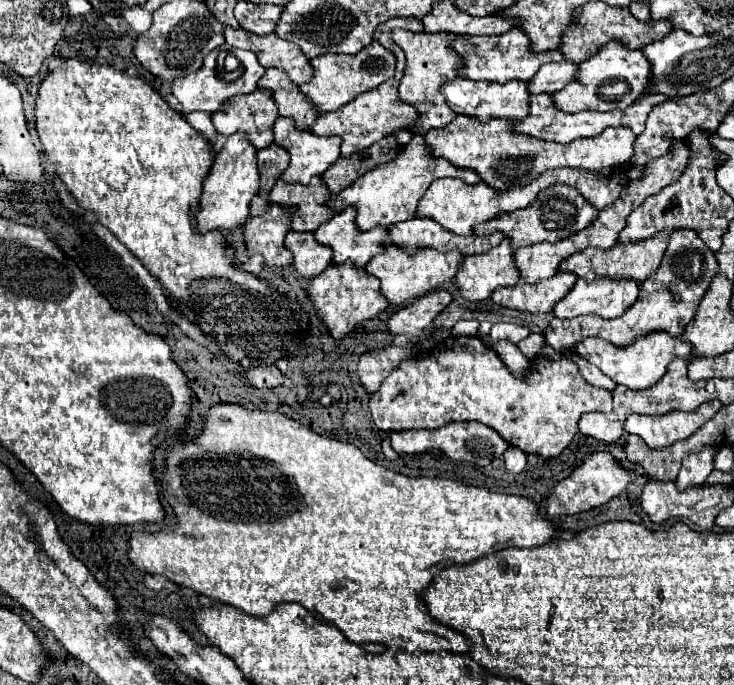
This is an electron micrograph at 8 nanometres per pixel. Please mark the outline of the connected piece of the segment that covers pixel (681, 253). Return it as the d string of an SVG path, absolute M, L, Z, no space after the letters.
M682 229L674 231L670 235L668 249L664 253L662 265L654 275L650 275L646 281L640 283L640 295L638 301L624 311L624 315L616 319L600 319L598 315L582 315L574 319L558 319L554 317L550 325L546 327L546 341L556 351L570 349L576 343L580 343L586 337L600 337L604 341L610 341L614 345L630 345L636 337L646 335L650 331L668 331L674 337L680 337L686 329L686 325L696 317L698 305L704 297L704 293L710 287L712 277L718 271L718 259L712 249L698 237L694 229Z

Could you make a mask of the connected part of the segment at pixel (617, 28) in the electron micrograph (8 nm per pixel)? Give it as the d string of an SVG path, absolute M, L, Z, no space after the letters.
M588 3L584 7L580 7L578 11L574 11L574 27L568 31L568 35L562 39L562 53L568 61L586 61L590 55L598 53L600 47L604 47L608 41L622 41L628 47L634 49L642 49L652 41L660 41L664 39L668 33L672 33L674 23L670 19L660 19L660 21L638 21L628 9L622 7L610 7L606 3Z

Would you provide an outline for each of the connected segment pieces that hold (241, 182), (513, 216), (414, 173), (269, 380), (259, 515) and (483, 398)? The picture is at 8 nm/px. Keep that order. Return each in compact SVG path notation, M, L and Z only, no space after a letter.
M232 133L228 135L224 147L218 151L210 175L204 183L204 193L200 197L200 213L198 231L206 233L212 229L228 229L234 231L236 225L244 225L250 213L250 201L260 191L260 173L256 161L256 147L248 141L246 133Z
M552 185L546 191L542 191L542 195L538 195L538 199L530 207L518 209L518 211L512 211L506 215L498 215L486 223L480 223L478 227L474 227L474 233L490 235L494 231L502 231L502 233L506 233L506 237L512 239L512 247L518 249L518 247L534 245L540 241L556 243L560 239L566 239L566 237L574 235L576 231L588 227L596 215L598 215L598 211L590 203L586 203L586 199L582 199L582 195L578 195L578 191L574 191L572 187L566 187L566 185Z
M414 135L412 141L398 153L398 157L392 163L368 171L366 175L362 175L362 179L358 179L358 183L346 187L346 191L342 191L340 195L332 195L330 207L342 211L346 205L354 205L358 209L356 225L362 231L368 231L376 225L390 227L394 223L414 219L418 201L422 199L430 183L440 177L458 177L466 183L480 183L480 175L474 169L454 167L448 159L438 159L430 155L430 145L426 145L424 135Z
M276 365L272 367L252 367L246 371L250 383L258 389L273 389L284 383L284 375Z
M218 405L212 407L210 415L206 417L204 431L194 437L194 441L174 445L166 455L166 471L162 475L162 493L170 501L170 505L176 511L177 522L171 526L163 526L160 530L148 532L145 530L134 531L130 537L130 559L146 573L158 573L168 577L170 581L190 587L210 599L218 599L226 605L232 605L236 609L242 609L244 613L266 617L274 607L280 603L296 601L308 607L312 613L320 613L328 623L336 625L350 641L362 645L362 643L380 643L388 649L402 649L402 651L428 651L428 653L440 653L440 651L456 651L456 653L470 653L470 639L454 631L428 613L426 603L422 601L422 593L430 587L436 573L450 565L464 565L472 563L474 559L480 559L484 555L490 555L494 551L500 551L504 547L540 547L554 539L558 533L558 525L544 519L538 511L538 505L520 495L504 495L504 493L492 493L488 489L464 485L460 481L444 479L444 477L418 477L412 479L394 473L386 467L380 467L378 463L364 457L364 453L350 443L340 443L328 437L322 437L314 433L310 427L304 427L302 423L272 411L250 411L242 405Z
M450 335L448 339L444 339L438 347L430 349L428 353L424 353L422 357L414 359L414 361L406 361L402 363L402 367L398 367L398 371L390 373L390 377L384 379L382 387L370 397L370 413L372 413L372 421L378 429L382 431L404 431L404 429L426 429L426 431L436 431L440 427L444 427L446 423L452 423L452 421L478 421L478 423L484 423L488 427L492 427L506 443L510 445L516 445L518 449L522 449L524 453L536 453L536 455L542 455L542 457L556 457L562 453L562 449L568 447L568 443L574 439L574 435L578 433L578 419L580 415L588 413L588 411L610 411L612 407L612 393L606 391L606 389L600 389L600 387L594 387L590 383L586 383L580 373L578 373L578 367L570 361L570 359L558 359L558 361L552 361L548 357L534 357L532 359L532 365L530 369L526 371L524 377L516 377L512 375L506 365L498 359L498 355L488 347L484 345L478 337L466 337L466 335L458 335L456 339L452 339L454 335Z

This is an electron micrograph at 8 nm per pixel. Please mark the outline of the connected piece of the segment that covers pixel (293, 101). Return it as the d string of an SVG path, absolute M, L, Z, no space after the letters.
M274 67L266 69L258 87L272 89L280 115L296 119L296 127L300 127L302 131L310 131L310 127L316 123L320 115L318 107L314 107L314 103L300 91L300 87L292 83L286 71Z

